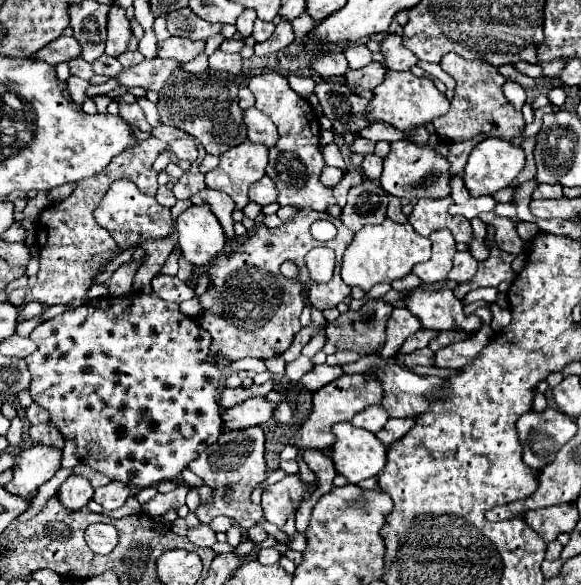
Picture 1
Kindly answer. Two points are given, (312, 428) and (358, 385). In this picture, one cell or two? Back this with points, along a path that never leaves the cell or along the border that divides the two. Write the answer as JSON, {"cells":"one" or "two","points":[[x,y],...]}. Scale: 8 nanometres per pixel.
{"cells":"one","points":[[331,403]]}

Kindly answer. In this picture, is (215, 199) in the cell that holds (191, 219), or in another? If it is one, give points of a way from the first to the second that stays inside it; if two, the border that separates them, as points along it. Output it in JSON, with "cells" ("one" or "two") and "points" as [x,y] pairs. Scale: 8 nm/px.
{"cells":"two","points":[[193,205],[210,207],[210,210],[213,212],[213,215],[221,224],[222,230],[224,231],[228,243]]}

